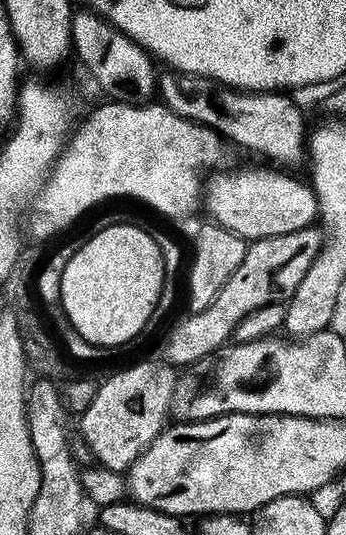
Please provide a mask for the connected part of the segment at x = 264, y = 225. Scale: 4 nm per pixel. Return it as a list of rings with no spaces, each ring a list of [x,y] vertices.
[[[245,166],[242,168],[241,171],[238,172],[238,174],[217,174],[214,173],[212,175],[213,183],[208,183],[207,189],[204,191],[203,194],[203,206],[205,202],[205,206],[207,209],[210,210],[212,221],[218,222],[220,226],[226,226],[228,230],[234,230],[236,234],[246,240],[254,240],[259,238],[267,238],[267,237],[277,237],[277,236],[283,236],[285,233],[291,233],[295,232],[296,230],[303,229],[305,227],[312,227],[314,225],[315,219],[318,217],[317,215],[317,197],[313,192],[313,187],[309,184],[306,184],[304,182],[301,183],[299,179],[292,178],[291,175],[289,175],[289,172],[282,172],[280,169],[277,168],[269,168],[273,170],[260,170],[257,166]]]

